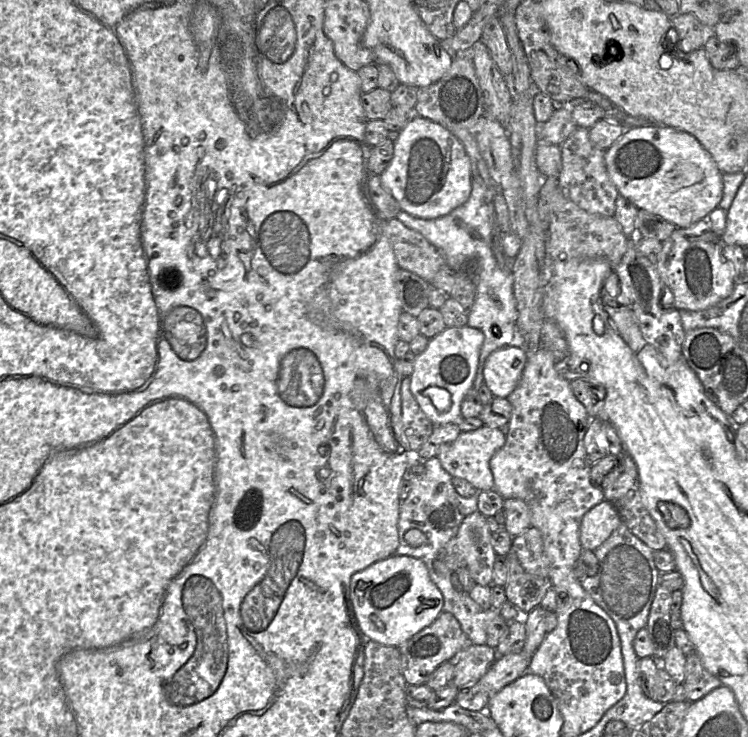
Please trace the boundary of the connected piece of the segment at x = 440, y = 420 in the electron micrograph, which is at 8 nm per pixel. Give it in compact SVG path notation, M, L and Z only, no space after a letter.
M446 327L429 339L425 350L414 357L410 390L433 426L455 423L461 417L461 402L473 386L484 334L478 328Z

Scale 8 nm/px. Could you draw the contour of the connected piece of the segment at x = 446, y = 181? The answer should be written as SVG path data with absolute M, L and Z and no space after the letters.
M415 115L414 118L410 120L407 125L399 132L399 136L394 142L393 158L387 168L380 174L380 180L382 182L382 185L397 200L401 210L414 217L422 219L434 219L449 214L452 210L467 201L472 189L472 163L463 144L446 127L433 122L430 119Z

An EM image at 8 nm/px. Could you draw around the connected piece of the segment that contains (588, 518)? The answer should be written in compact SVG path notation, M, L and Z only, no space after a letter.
M606 500L591 508L580 524L579 539L582 549L594 551L621 522L615 507Z

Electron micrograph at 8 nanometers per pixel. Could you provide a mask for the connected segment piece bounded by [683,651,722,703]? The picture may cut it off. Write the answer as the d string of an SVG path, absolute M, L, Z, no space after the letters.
M695 651L686 658L686 674L683 684L687 701L691 703L700 700L712 690L722 686L721 681L704 668Z

